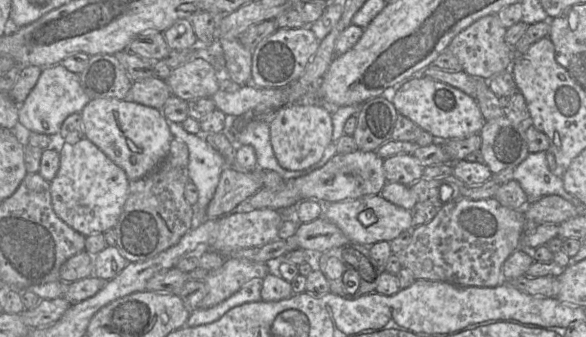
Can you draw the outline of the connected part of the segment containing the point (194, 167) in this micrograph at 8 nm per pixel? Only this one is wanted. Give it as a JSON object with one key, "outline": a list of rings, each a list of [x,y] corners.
{"outline":[[[169,122],[169,129],[173,138],[182,140],[188,147],[188,176],[199,193],[198,201],[193,206],[196,225],[206,218],[207,206],[215,193],[226,162],[201,134],[191,134],[183,128],[182,124],[175,122]]]}

